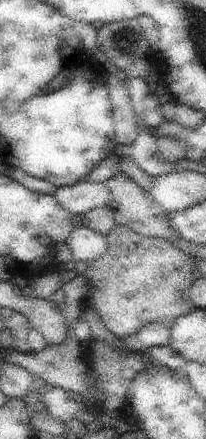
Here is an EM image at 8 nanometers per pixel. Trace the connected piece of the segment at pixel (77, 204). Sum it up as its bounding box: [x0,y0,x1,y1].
[51,180,113,215]

